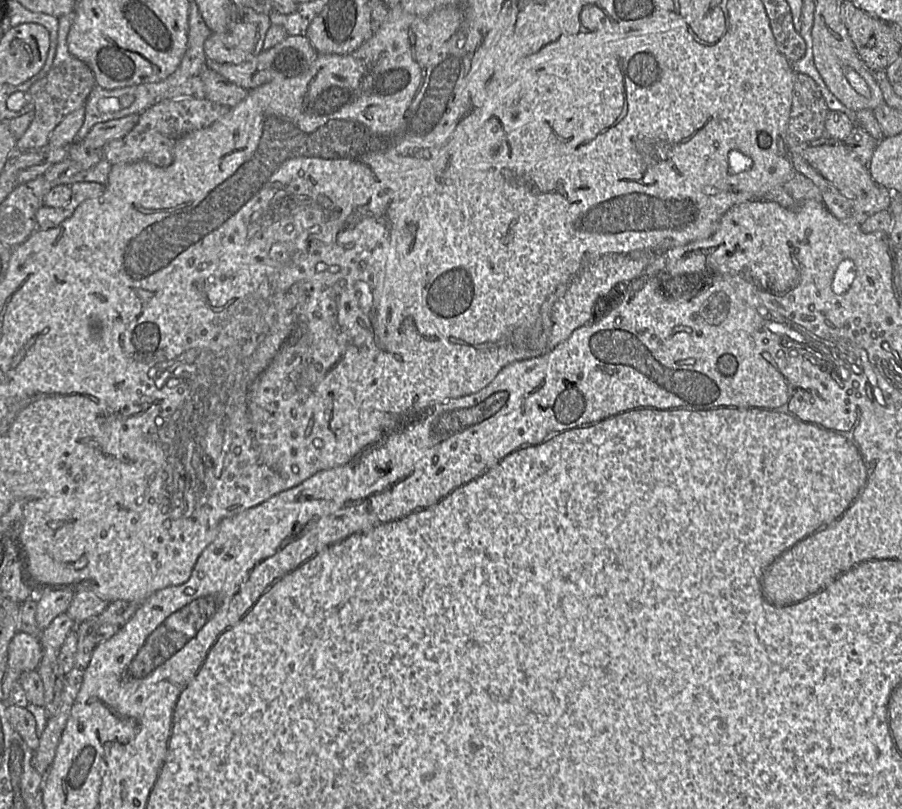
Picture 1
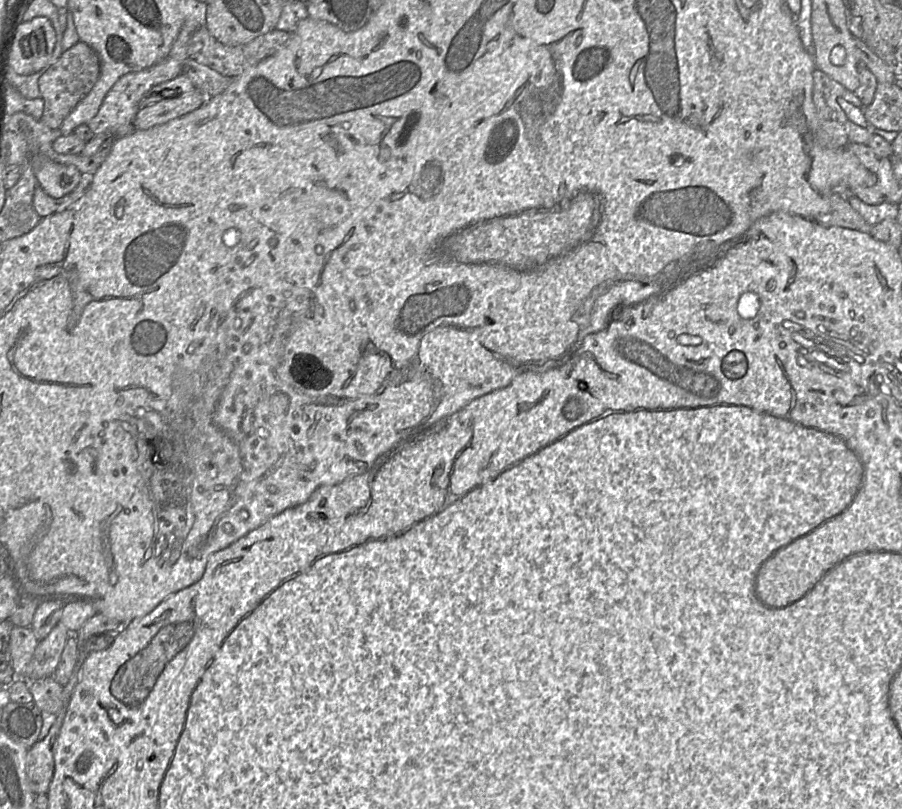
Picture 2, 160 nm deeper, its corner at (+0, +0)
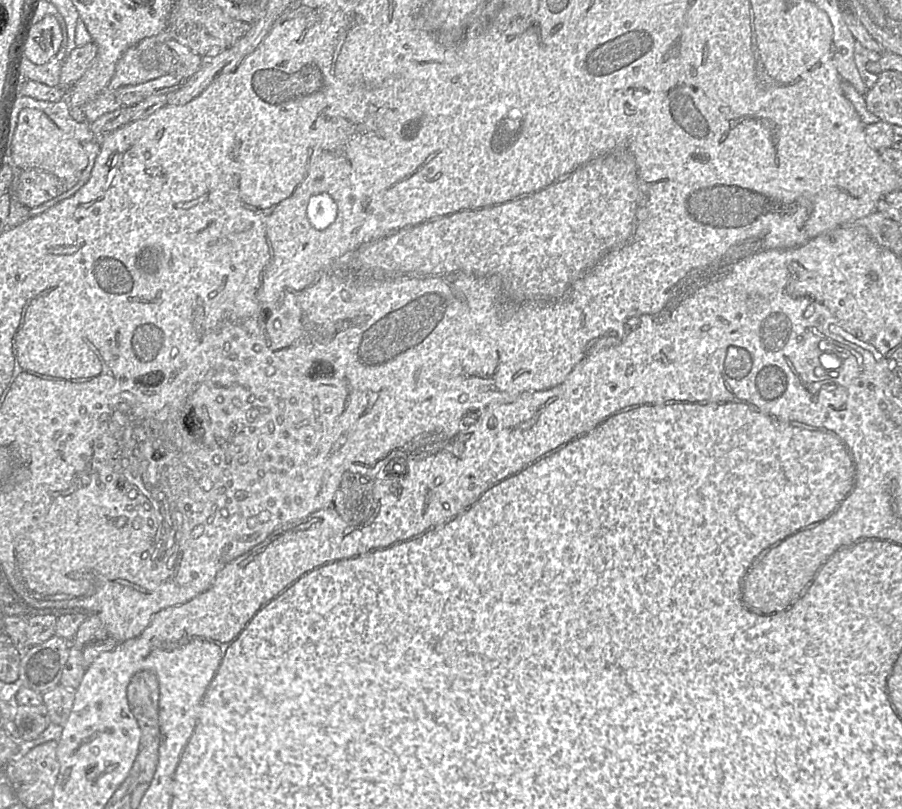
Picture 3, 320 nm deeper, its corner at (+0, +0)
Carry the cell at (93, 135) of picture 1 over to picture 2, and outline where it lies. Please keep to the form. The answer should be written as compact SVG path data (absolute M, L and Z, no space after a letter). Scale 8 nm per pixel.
M198 89L173 98L166 98L152 105L139 108L133 120L136 130L148 130L182 117L202 106L207 97Z

